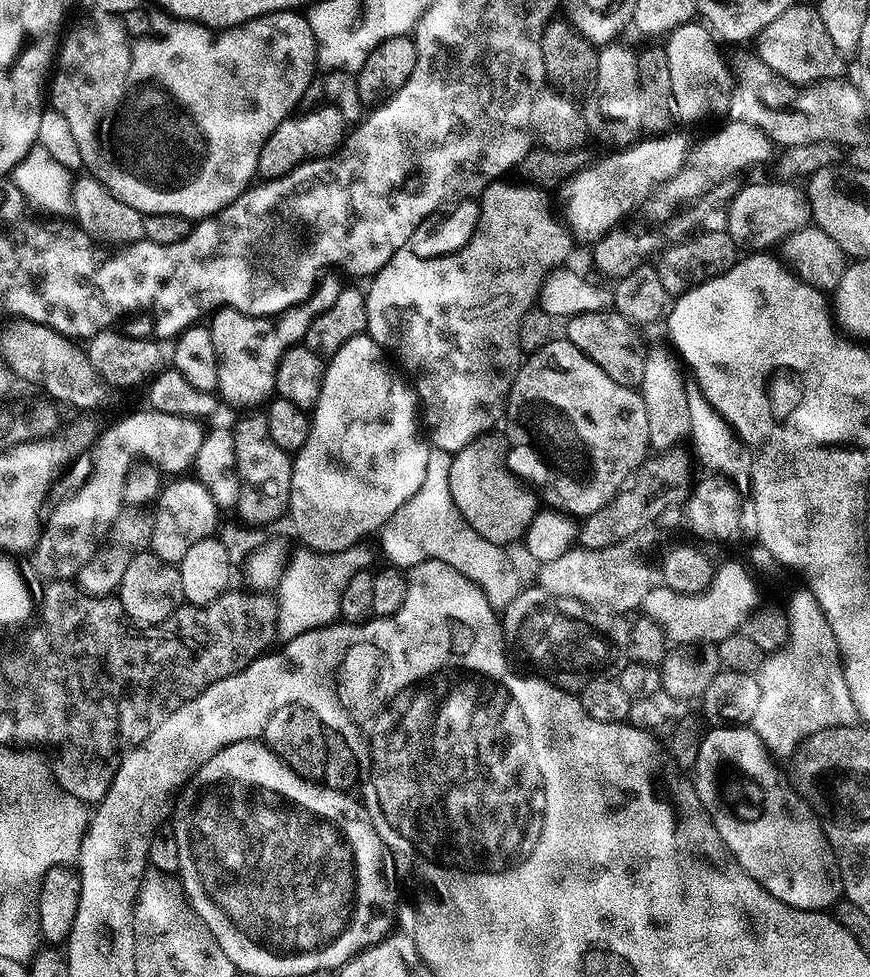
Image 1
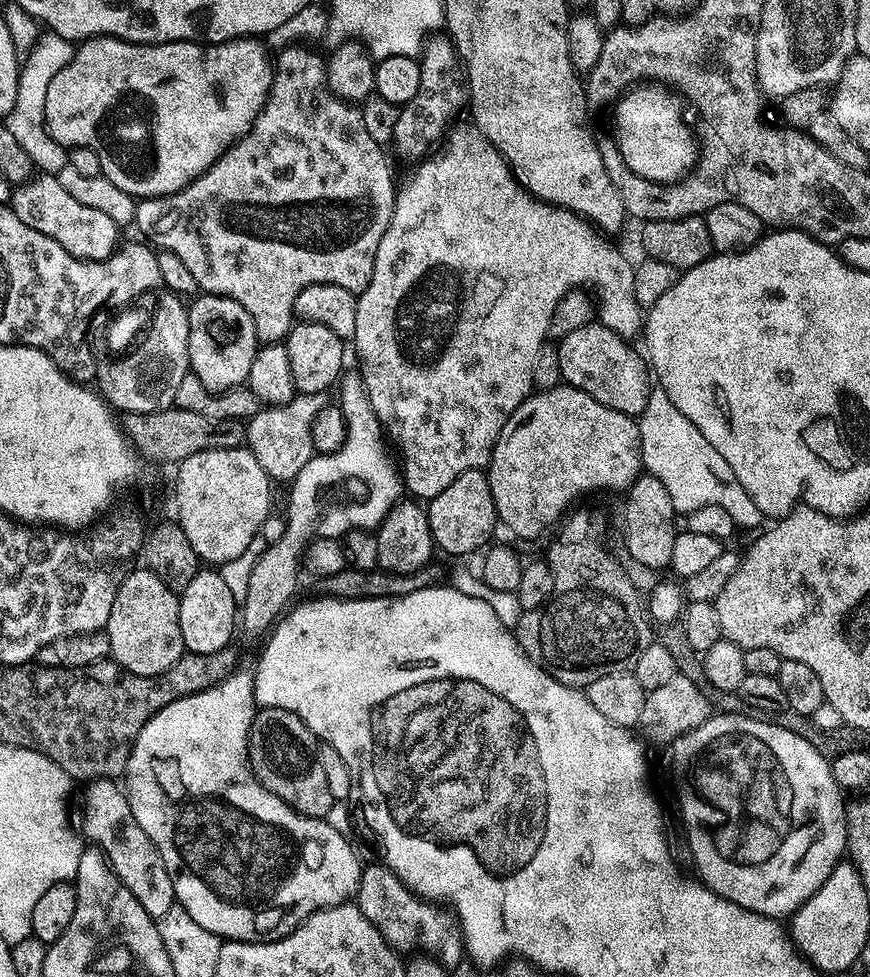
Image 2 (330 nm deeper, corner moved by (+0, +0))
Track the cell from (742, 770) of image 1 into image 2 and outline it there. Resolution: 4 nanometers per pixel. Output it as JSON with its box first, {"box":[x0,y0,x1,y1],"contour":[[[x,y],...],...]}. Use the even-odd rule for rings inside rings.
{"box":[670,714,848,918],"contour":[[[713,714],[705,724],[675,740],[670,752],[672,768],[680,775],[676,792],[684,815],[682,824],[693,850],[694,872],[714,894],[763,916],[788,918],[845,859],[848,847],[845,793],[834,778],[830,760],[798,734],[771,721],[754,722],[740,716]]]}

